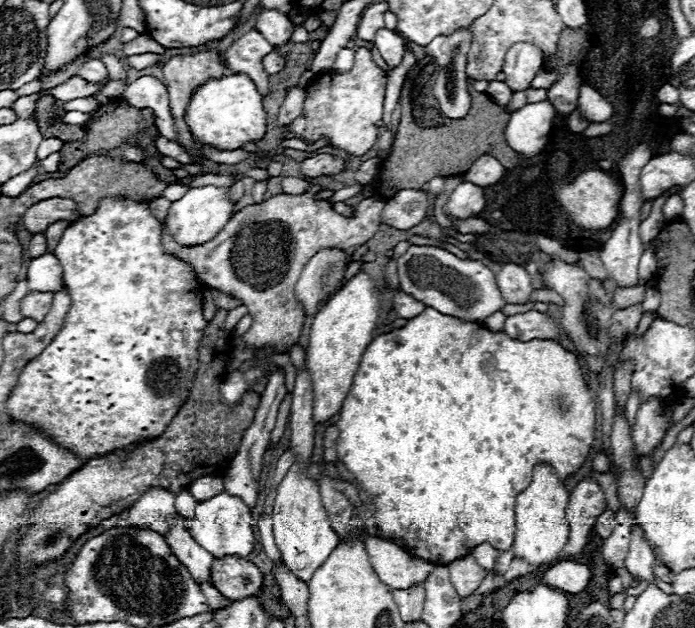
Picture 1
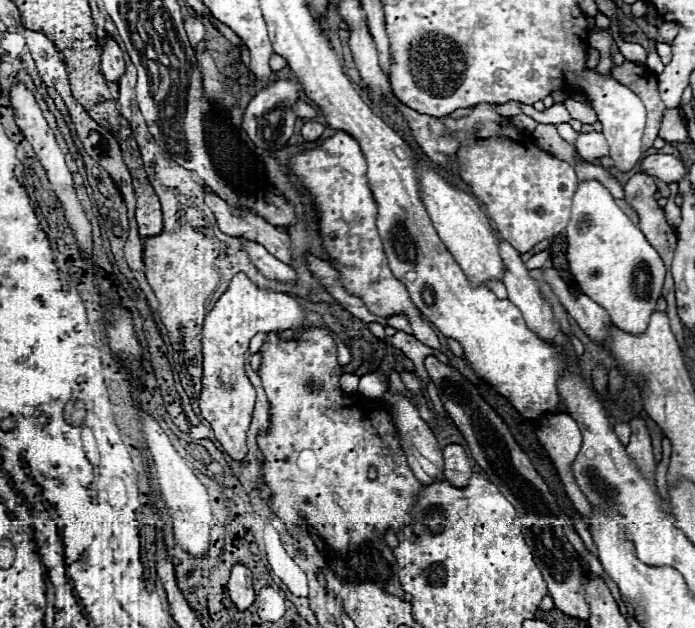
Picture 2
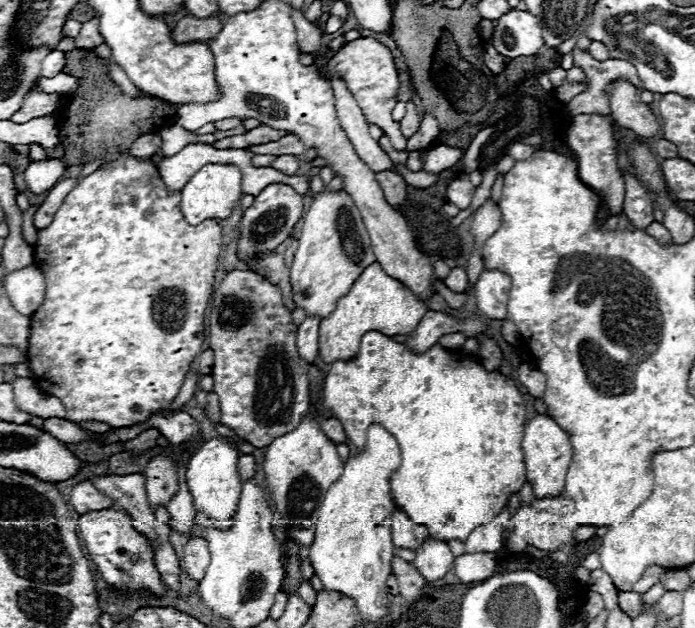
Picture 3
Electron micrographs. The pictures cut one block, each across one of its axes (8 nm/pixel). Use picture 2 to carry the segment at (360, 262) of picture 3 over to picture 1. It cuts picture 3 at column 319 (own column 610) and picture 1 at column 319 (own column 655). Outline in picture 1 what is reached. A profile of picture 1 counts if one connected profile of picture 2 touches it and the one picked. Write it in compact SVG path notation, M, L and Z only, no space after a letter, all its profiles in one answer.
M338 248L318 250L302 270L294 296L302 304L306 316L316 316L322 302L340 286L348 268L348 254Z

